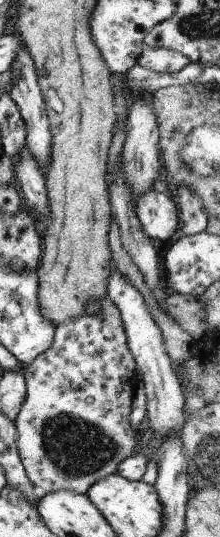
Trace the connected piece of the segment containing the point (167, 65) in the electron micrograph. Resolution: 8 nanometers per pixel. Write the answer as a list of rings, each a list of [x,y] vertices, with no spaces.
[[[147,46],[141,52],[142,54],[137,58],[137,65],[160,74],[172,74],[181,71],[191,62],[186,55],[169,48]]]

